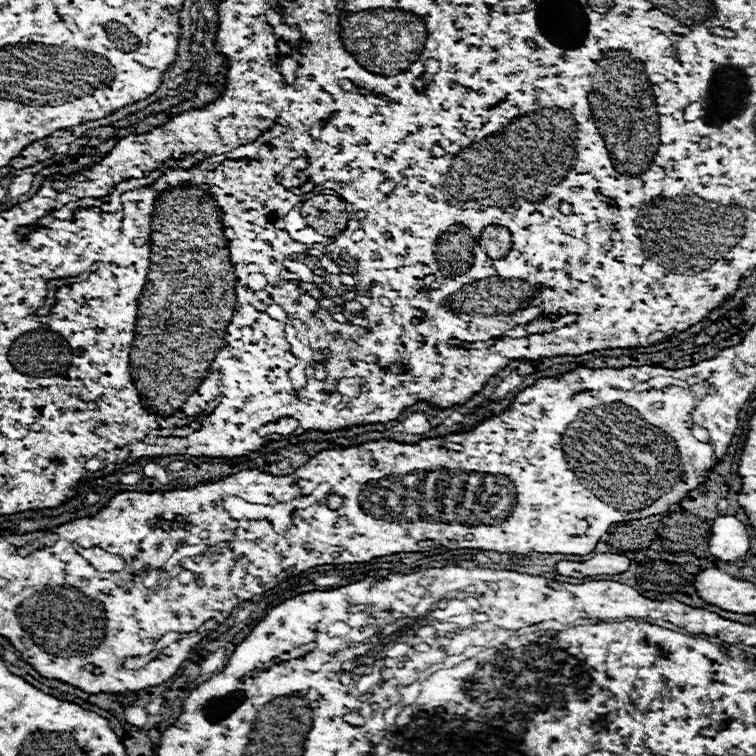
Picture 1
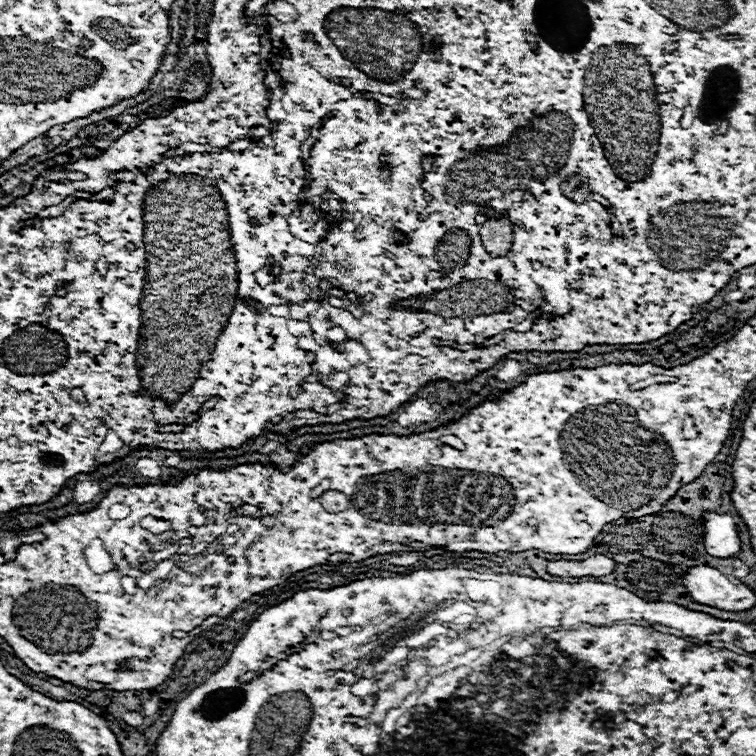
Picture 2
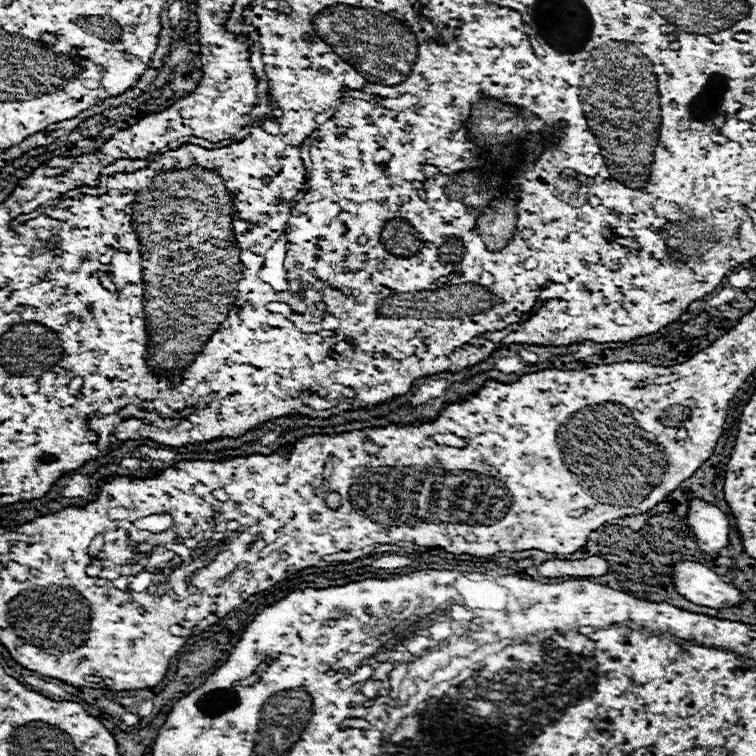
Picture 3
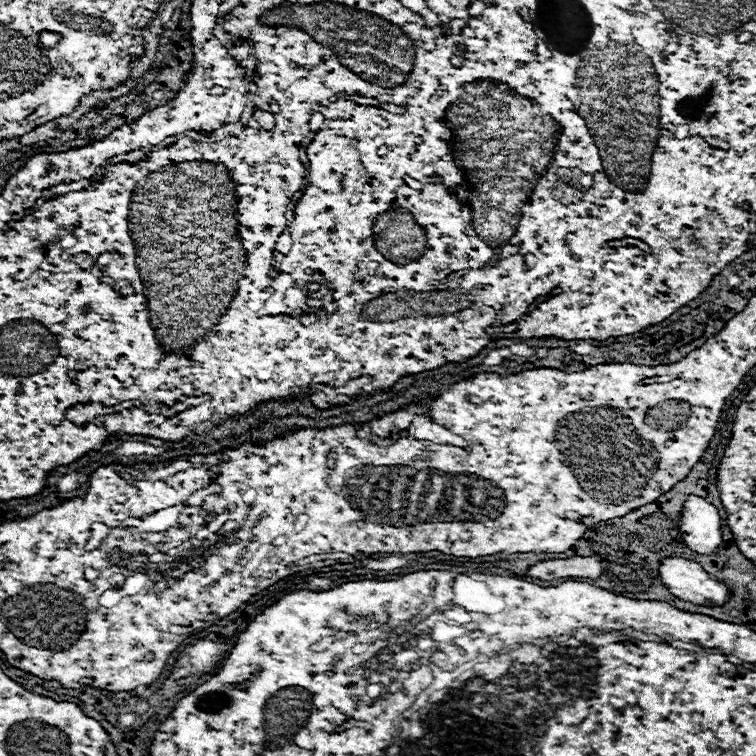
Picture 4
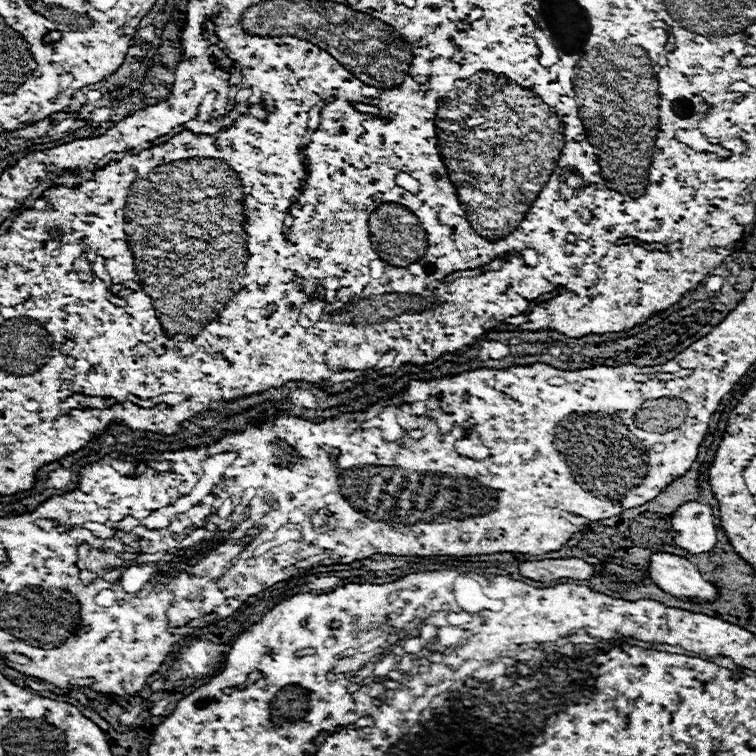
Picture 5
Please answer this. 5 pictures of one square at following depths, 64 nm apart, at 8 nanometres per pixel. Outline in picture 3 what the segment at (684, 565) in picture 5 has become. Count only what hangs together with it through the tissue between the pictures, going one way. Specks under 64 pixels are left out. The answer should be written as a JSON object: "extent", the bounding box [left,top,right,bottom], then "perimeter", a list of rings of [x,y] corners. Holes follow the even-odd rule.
{"extent":[672,562,744,608],"perimeter":[[[674,562],[672,582],[678,594],[698,606],[730,608],[744,600],[740,590],[698,562]]]}

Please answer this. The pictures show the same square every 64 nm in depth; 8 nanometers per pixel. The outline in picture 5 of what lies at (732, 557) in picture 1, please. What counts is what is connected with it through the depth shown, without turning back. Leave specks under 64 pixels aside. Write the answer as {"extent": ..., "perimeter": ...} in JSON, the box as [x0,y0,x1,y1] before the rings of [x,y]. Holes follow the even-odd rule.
{"extent":[672,502,716,554],"perimeter":[[[698,502],[682,504],[672,516],[672,540],[690,554],[710,552],[716,544],[716,524],[710,506]]]}

